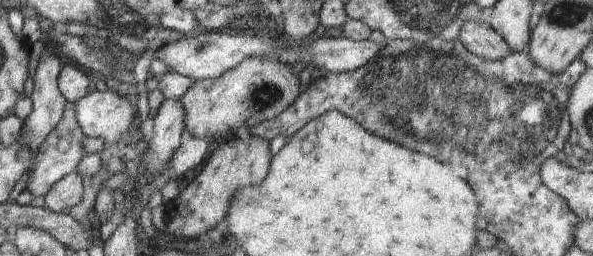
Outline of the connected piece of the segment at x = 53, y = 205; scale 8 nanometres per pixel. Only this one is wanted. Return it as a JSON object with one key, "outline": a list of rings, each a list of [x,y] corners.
{"outline":[[[75,171],[64,175],[43,196],[44,208],[46,210],[62,213],[65,207],[74,206],[81,201],[84,194],[82,177]]]}

